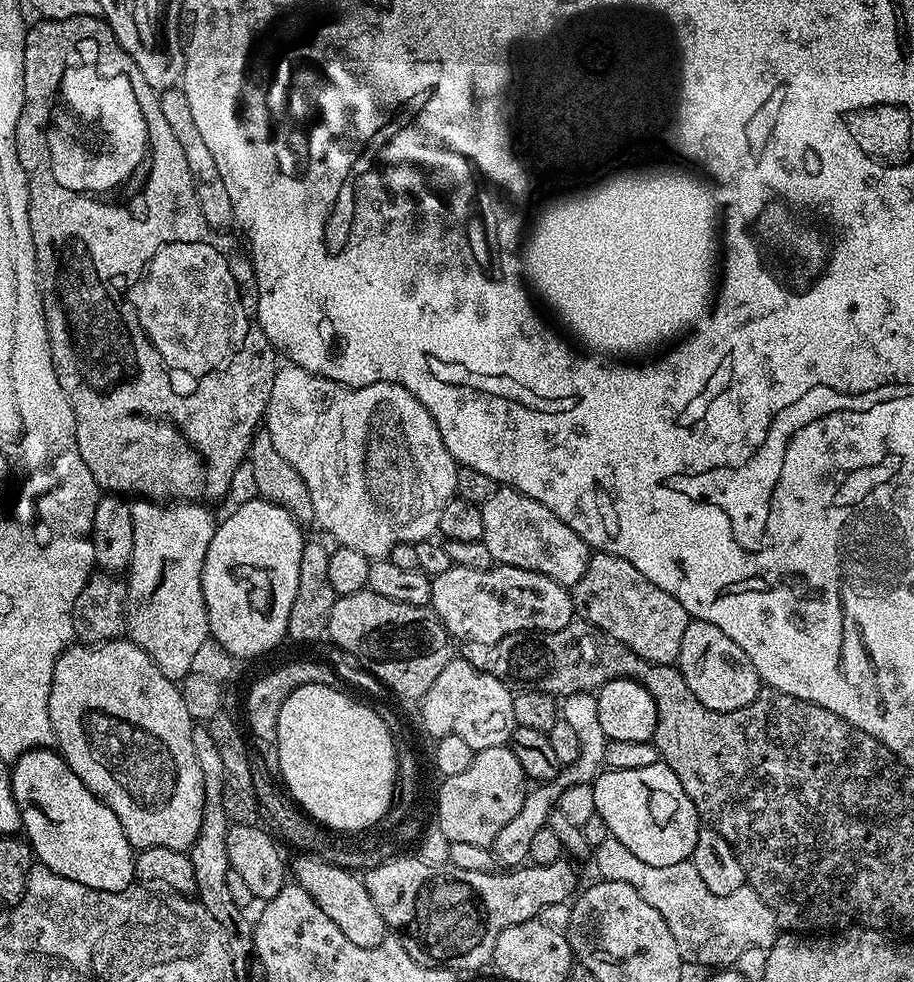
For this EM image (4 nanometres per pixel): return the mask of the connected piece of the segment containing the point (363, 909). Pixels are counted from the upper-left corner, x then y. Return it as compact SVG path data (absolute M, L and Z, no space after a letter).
M300 854L296 857L297 860L290 864L291 871L292 868L296 871L295 883L300 884L306 894L310 894L314 902L318 902L318 906L322 906L322 914L326 914L326 918L330 918L330 922L334 922L334 926L338 926L338 930L342 930L342 934L350 938L350 942L373 948L385 940L390 932L388 923L382 918L359 875L355 876L354 873L347 872L347 867L315 855Z

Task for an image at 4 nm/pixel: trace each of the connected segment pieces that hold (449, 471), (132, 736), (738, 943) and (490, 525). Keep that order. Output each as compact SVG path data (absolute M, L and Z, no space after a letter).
M285 363L277 367L276 377L274 378L274 390L270 390L270 402L266 413L266 430L270 434L270 442L274 442L274 450L302 474L302 482L310 490L310 498L314 502L315 523L321 524L330 535L336 539L337 545L358 550L370 558L387 557L394 550L394 546L399 544L414 544L419 540L426 540L437 535L442 510L446 507L446 502L450 502L456 496L456 460L446 450L446 442L442 442L442 434L426 406L418 402L410 390L406 390L397 384L390 382L378 382L370 386L361 388L348 388L344 384L339 384L333 380L327 380L325 376L315 376L310 374L310 370L302 370L297 364Z
M127 638L118 640L106 640L103 644L86 644L83 642L73 643L65 648L64 653L58 658L54 666L54 678L50 686L50 722L52 723L52 734L55 747L58 749L65 762L82 778L82 782L103 804L107 804L110 810L122 822L122 830L126 838L131 842L133 849L153 848L154 846L166 846L166 850L178 850L188 852L199 836L199 828L202 826L204 808L204 790L202 769L195 757L194 745L191 741L194 721L186 710L186 702L182 702L182 694L177 681L166 678L162 670L136 644Z
M605 835L603 839L594 848L599 875L605 880L634 886L634 890L662 914L666 926L670 926L670 934L674 934L674 942L678 942L678 954L683 963L732 966L746 954L746 950L769 949L776 941L776 916L752 888L745 886L734 890L734 894L719 896L706 890L706 882L702 882L702 874L698 874L691 860L683 860L674 866L650 866L650 862L634 858L634 854L614 837Z
M500 486L486 498L480 509L484 545L496 564L537 572L569 590L582 574L586 574L590 555L588 543L578 538L558 514L542 506L542 502L534 502L534 498L522 494L517 488Z

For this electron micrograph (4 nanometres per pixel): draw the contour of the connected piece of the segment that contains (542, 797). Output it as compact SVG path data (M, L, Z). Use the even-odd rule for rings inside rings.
M579 692L563 697L558 708L559 715L578 734L578 758L574 762L563 765L562 771L554 782L544 782L533 787L528 797L522 802L522 810L510 818L507 828L498 830L498 838L494 838L491 844L492 854L505 869L515 870L528 860L532 839L538 834L538 830L548 827L548 819L553 809L557 807L564 789L575 784L591 784L600 775L605 767L604 755L608 745L608 736L602 734L602 725L598 718L598 702L591 692Z

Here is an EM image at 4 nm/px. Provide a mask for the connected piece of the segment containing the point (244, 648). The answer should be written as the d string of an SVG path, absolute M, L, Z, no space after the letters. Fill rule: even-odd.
M259 498L237 504L228 517L216 525L214 538L206 550L202 572L202 594L208 611L208 631L211 639L226 649L233 658L260 656L276 648L288 634L290 606L298 594L298 566L302 566L302 550L306 543L305 529L278 504Z

